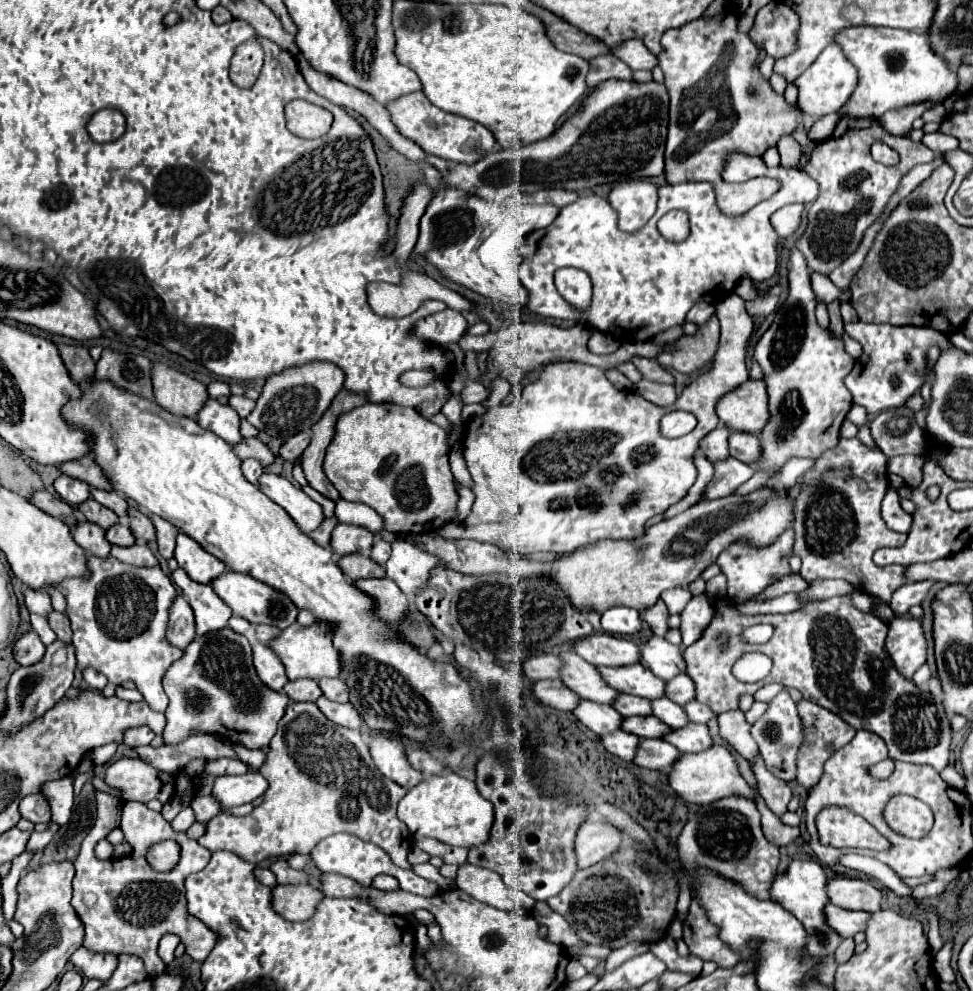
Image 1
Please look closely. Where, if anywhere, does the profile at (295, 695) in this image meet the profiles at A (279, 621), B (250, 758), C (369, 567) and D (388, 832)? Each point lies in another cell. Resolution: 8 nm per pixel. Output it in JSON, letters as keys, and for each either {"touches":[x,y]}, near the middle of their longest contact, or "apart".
{"A":"apart","B":"apart","C":"apart","D":{"touches":[302,701]}}

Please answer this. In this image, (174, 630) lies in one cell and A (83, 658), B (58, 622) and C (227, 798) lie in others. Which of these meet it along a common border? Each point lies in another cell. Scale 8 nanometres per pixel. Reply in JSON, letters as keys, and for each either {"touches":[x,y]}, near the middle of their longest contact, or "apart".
{"A":{"touches":[166,626]},"B":"apart","C":"apart"}

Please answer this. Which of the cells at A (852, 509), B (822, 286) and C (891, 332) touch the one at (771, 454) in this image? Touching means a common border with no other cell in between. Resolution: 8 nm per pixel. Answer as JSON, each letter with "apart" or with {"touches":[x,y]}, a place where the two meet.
{"A":{"touches":[828,449]},"B":{"touches":[811,288]},"C":{"touches":[845,385]}}

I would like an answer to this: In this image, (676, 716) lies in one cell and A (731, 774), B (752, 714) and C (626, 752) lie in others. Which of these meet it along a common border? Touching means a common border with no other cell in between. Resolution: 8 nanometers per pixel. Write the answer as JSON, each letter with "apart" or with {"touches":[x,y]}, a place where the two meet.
{"A":"apart","B":"apart","C":"apart"}

